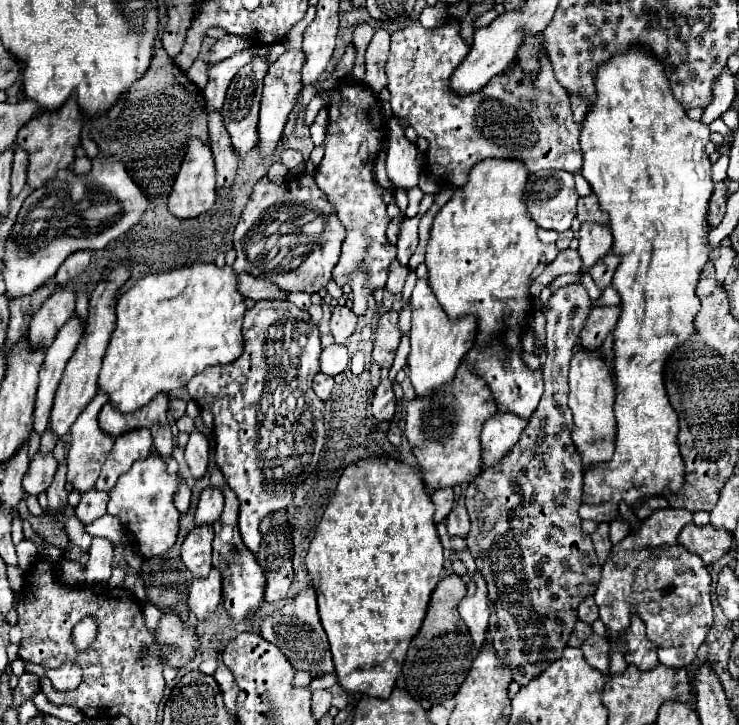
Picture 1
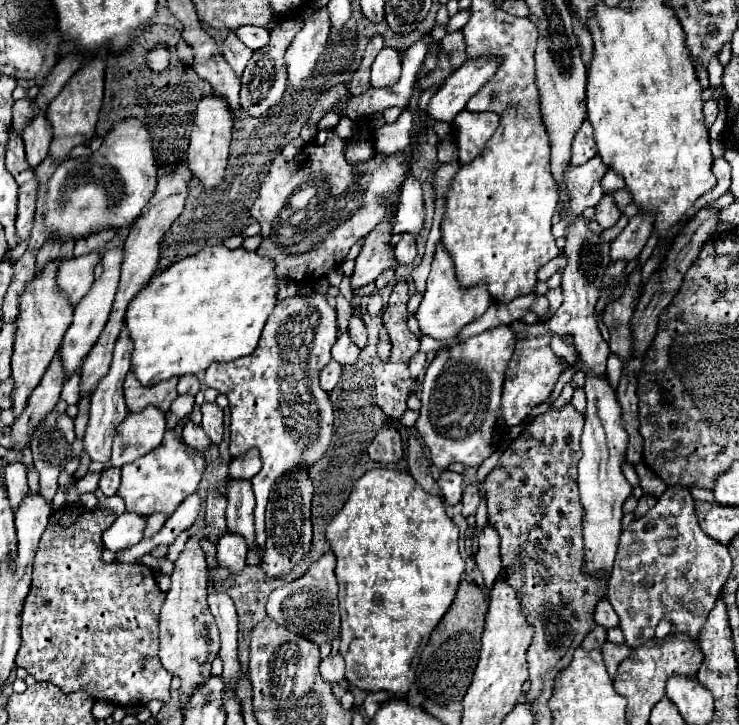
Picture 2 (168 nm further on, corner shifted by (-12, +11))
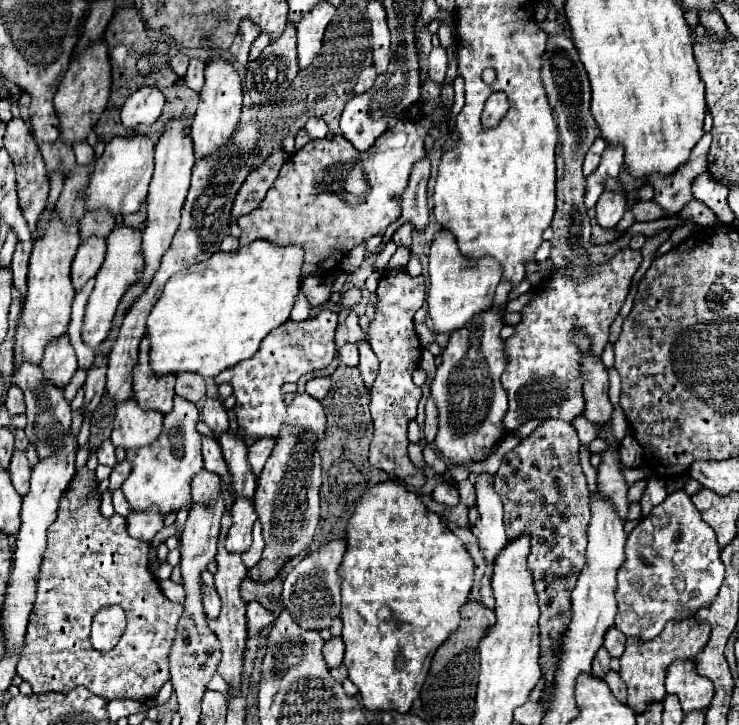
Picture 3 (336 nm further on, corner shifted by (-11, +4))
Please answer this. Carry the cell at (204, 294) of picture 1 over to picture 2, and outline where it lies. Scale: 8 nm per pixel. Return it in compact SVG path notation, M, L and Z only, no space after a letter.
M224 244L208 246L178 260L172 268L152 278L128 306L126 326L134 342L132 372L144 386L152 386L172 376L198 374L212 362L232 362L236 358L250 356L276 306L278 282L280 278L274 272L274 260L260 256L258 252L248 252L244 246L234 250Z

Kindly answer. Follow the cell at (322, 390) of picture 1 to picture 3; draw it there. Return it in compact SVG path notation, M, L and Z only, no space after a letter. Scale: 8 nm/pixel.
M329 375L315 377L315 379L307 381L307 385L305 385L305 391L311 393L311 395L313 395L315 399L319 399L319 401L329 393L329 389L331 389L331 377L329 377Z

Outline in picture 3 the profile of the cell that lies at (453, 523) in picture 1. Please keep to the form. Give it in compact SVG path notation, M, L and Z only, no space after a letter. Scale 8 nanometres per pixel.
M465 479L465 481L457 483L457 489L459 489L459 495L461 495L461 503L467 505L467 509L475 507L475 485L469 479Z

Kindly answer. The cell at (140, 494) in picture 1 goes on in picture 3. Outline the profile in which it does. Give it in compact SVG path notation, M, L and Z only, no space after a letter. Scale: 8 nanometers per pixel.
M175 395L175 407L165 415L163 435L155 447L143 447L143 451L127 451L127 461L131 463L131 473L123 483L121 491L131 507L131 511L147 511L157 507L161 515L177 513L181 507L189 507L191 501L191 481L203 469L201 457L201 435L195 429L199 419L199 409L195 403Z

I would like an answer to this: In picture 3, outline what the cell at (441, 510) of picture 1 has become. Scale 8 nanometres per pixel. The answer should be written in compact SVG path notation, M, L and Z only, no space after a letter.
M439 483L433 489L433 499L445 505L457 505L459 503L459 491L453 483Z

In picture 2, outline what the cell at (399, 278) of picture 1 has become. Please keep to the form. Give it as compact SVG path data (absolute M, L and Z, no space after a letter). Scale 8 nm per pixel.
M402 234L394 252L396 252L398 264L412 264L414 258L416 258L416 238L408 236L408 234Z

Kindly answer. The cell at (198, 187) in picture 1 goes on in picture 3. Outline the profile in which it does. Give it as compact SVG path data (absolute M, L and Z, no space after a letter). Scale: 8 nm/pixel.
M211 59L205 69L205 85L199 93L199 107L191 125L191 139L197 157L209 157L229 143L231 135L239 125L241 99L241 81L233 65L229 65L225 59Z

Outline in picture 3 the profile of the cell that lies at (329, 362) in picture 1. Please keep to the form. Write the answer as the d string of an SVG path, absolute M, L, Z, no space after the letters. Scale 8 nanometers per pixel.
M345 343L343 347L339 347L337 359L339 359L339 363L343 363L343 365L347 365L347 367L357 367L357 363L359 363L357 345L355 345L355 343Z

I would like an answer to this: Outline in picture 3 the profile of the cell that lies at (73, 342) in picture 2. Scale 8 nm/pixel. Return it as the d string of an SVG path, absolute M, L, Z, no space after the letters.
M117 225L111 233L111 239L107 239L107 257L95 277L95 289L87 301L85 307L85 319L81 327L81 339L87 347L95 349L99 343L107 337L107 331L111 331L111 319L115 315L115 307L119 305L119 299L123 297L123 291L135 275L139 275L139 267L143 267L143 255L139 255L139 231L129 229L125 225Z

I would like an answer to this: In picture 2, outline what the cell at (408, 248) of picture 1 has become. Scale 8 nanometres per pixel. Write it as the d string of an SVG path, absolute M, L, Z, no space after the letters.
M408 174L402 192L400 192L400 204L398 212L394 216L394 234L418 234L422 230L424 222L424 200L422 200L422 188L416 184L412 174Z

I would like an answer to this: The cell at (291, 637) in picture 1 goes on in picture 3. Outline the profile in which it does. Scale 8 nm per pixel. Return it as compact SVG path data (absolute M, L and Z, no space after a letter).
M331 541L319 547L317 551L309 553L283 581L283 591L281 591L281 605L291 613L295 623L299 627L315 629L321 631L325 627L331 627L333 619L339 617L341 609L341 595L339 595L339 577L337 577L337 567L343 559L345 553L345 541Z

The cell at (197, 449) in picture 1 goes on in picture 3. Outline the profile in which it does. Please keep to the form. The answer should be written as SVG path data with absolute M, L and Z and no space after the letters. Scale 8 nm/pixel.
M205 399L203 409L201 409L201 419L209 425L215 439L219 439L229 429L227 411L219 399Z

